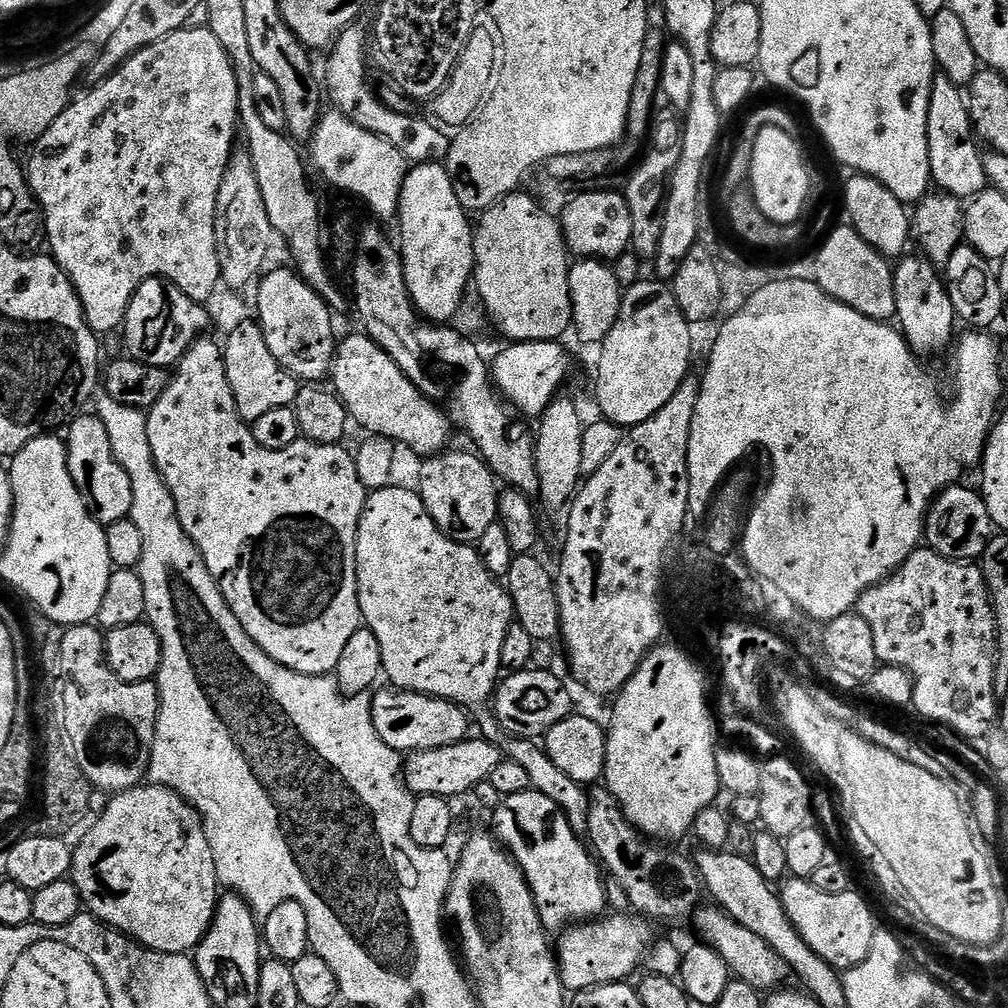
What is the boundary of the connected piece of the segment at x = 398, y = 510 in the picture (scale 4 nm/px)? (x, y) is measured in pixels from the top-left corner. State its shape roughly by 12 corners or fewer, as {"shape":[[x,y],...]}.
{"shape":[[369,491],[363,623],[391,687],[484,704],[507,587],[419,491]]}

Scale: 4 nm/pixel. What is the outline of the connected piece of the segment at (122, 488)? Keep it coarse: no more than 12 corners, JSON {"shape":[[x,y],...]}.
{"shape":[[99,416],[66,428],[68,465],[90,514],[132,515],[130,474]]}

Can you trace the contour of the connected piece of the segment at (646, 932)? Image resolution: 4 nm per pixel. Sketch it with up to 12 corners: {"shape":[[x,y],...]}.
{"shape":[[605,915],[559,933],[569,993],[619,984],[645,963],[653,925]]}

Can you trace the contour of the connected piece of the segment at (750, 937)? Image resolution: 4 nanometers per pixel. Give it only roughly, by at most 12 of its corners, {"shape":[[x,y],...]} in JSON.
{"shape":[[697,907],[697,937],[735,979],[779,989],[786,962],[720,907]]}

